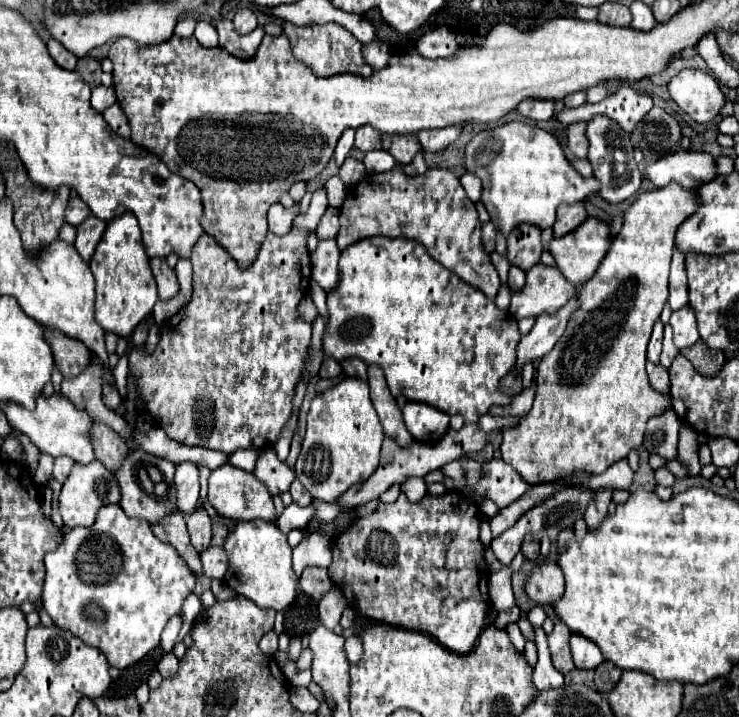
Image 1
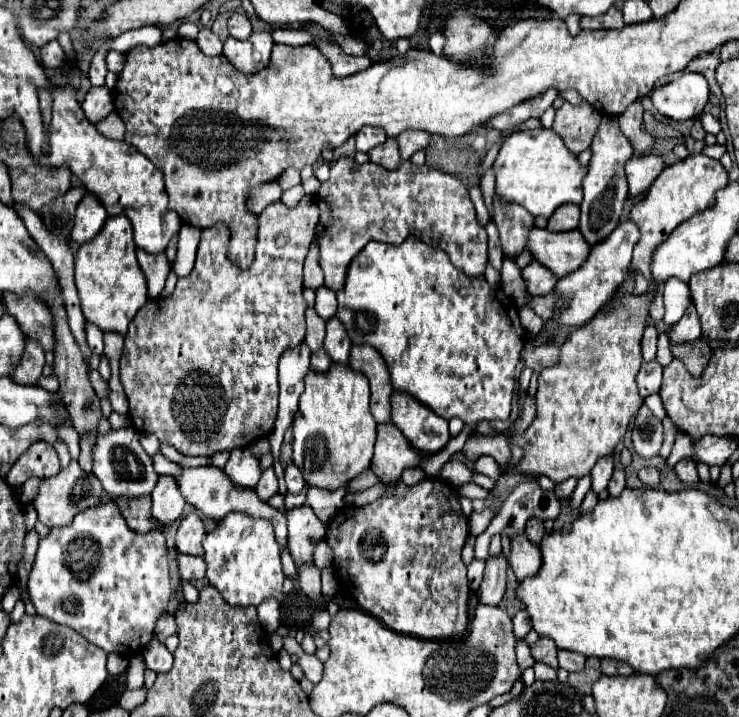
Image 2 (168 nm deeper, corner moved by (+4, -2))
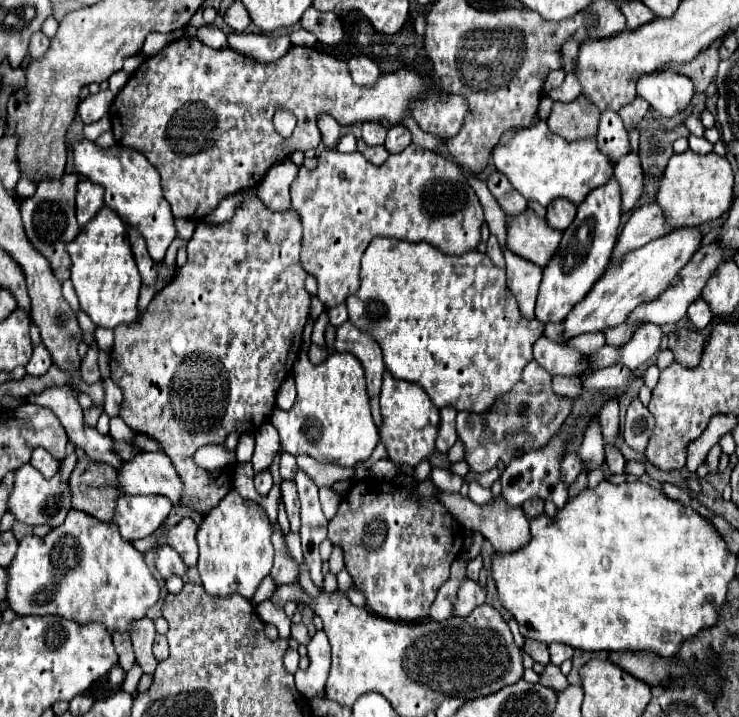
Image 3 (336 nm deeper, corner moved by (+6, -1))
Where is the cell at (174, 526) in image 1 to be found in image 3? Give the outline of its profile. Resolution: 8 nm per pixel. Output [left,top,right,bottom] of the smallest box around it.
[68,457,120,523]

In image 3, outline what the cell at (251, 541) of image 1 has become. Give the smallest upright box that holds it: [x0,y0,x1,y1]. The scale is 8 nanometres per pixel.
[196,489,274,599]

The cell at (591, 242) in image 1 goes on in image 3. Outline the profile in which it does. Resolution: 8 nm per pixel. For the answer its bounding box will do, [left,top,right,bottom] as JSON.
[506,209,562,267]

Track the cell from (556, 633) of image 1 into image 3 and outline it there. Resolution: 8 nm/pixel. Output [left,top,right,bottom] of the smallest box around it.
[524,639,550,665]

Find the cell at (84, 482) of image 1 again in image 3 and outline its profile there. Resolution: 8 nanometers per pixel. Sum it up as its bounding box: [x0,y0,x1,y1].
[8,465,70,527]

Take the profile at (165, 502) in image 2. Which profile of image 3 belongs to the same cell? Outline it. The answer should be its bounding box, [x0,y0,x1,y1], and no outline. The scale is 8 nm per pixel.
[112,495,172,541]

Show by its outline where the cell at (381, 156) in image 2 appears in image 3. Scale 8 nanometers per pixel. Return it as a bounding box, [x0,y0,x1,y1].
[358,139,390,165]

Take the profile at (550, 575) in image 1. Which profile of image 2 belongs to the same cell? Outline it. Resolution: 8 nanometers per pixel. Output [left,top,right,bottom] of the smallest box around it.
[508,536,542,582]

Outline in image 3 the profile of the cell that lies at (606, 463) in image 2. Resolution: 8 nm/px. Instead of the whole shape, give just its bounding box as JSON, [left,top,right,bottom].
[600,397,618,445]

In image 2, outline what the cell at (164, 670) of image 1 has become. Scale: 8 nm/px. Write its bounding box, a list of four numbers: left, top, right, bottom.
[144,640,172,672]

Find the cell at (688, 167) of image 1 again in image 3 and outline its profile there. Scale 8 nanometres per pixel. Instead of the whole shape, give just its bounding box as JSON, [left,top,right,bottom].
[614,128,644,211]

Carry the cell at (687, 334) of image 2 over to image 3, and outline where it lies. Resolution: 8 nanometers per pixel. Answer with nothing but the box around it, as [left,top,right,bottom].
[688,297,712,329]

